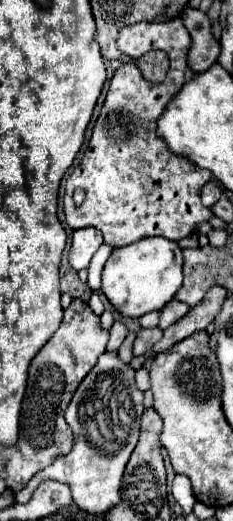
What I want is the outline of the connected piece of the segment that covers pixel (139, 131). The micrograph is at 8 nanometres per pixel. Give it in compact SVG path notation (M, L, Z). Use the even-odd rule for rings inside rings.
M180 17L164 23L136 23L120 31L118 47L126 55L140 59L152 49L162 49L170 57L170 69L162 83L146 81L138 65L122 63L116 69L100 117L94 123L88 149L66 181L64 213L66 223L72 229L96 227L102 231L104 243L124 247L154 235L178 241L194 233L202 221L212 217L212 211L200 201L200 189L212 179L212 173L170 151L166 141L156 133L162 111L186 83L188 45L190 35ZM78 187L86 191L82 205L74 205L72 199L72 193Z

